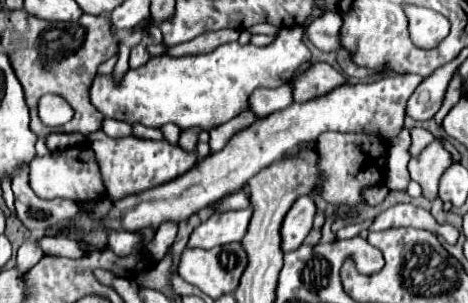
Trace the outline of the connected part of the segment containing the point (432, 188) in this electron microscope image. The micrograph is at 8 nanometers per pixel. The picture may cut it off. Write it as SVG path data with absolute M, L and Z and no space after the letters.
M434 140L422 150L422 154L410 160L408 170L412 180L416 180L422 186L422 194L428 200L434 200L438 196L438 180L450 164L452 164L450 152L442 146L442 142Z

